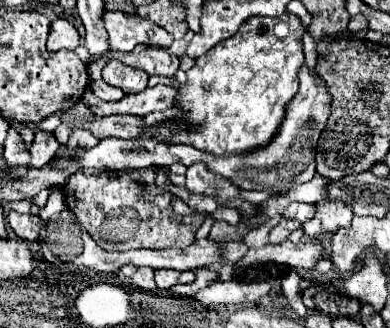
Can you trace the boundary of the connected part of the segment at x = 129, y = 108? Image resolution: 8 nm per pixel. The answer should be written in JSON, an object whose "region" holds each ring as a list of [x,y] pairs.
{"region":[[[157,85],[157,87],[151,87],[151,89],[147,87],[141,93],[126,94],[116,102],[99,101],[95,95],[91,95],[87,91],[81,101],[89,103],[99,117],[117,114],[147,115],[147,113],[153,113],[153,111],[163,111],[163,109],[173,107],[175,93],[177,93],[175,87]]]}

